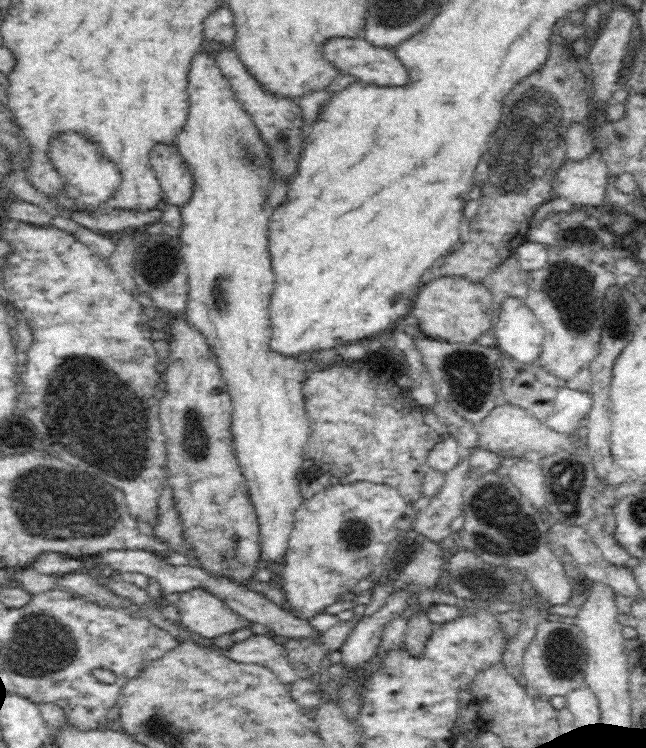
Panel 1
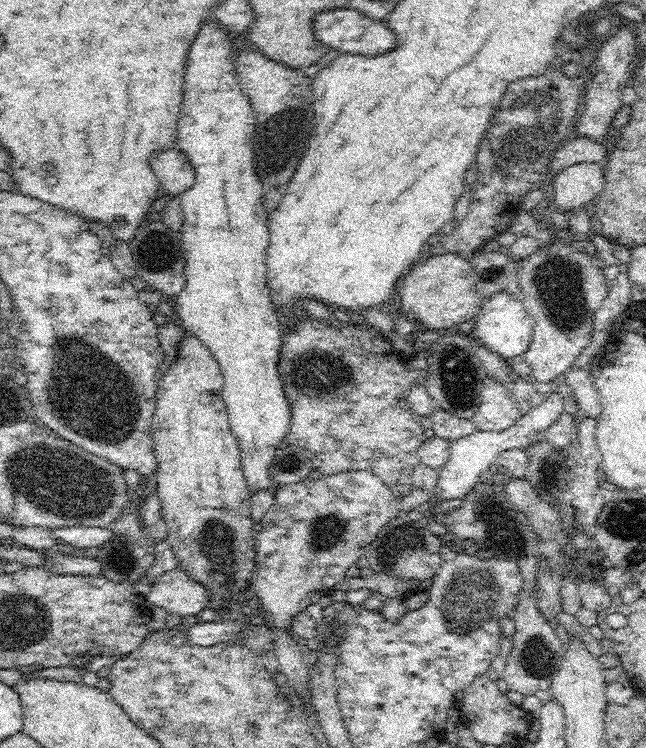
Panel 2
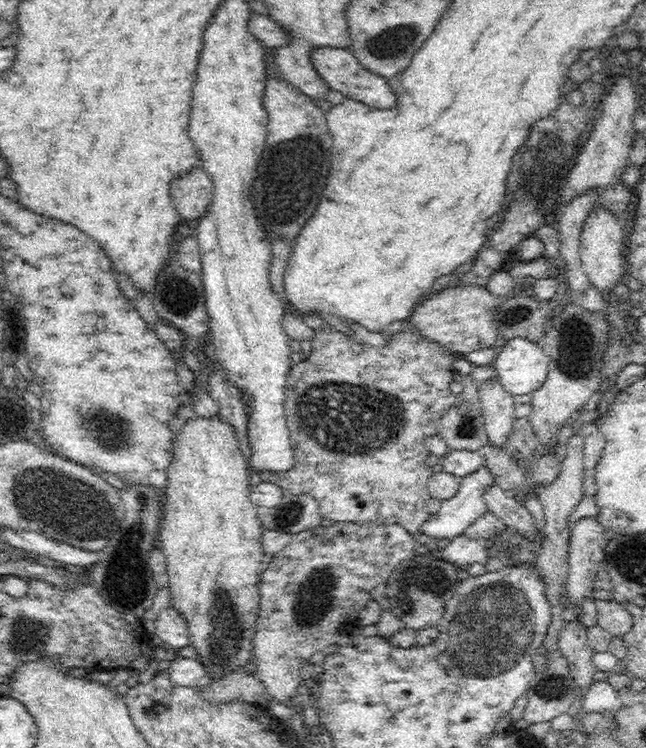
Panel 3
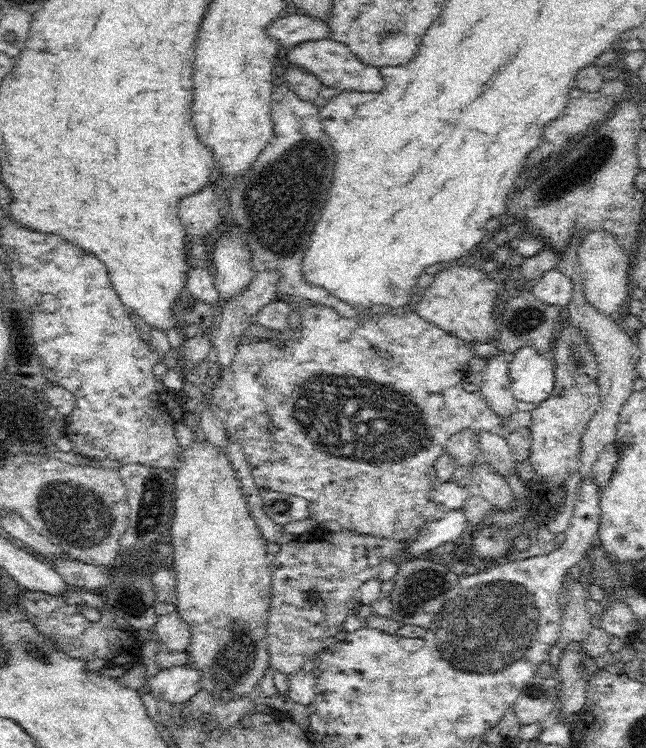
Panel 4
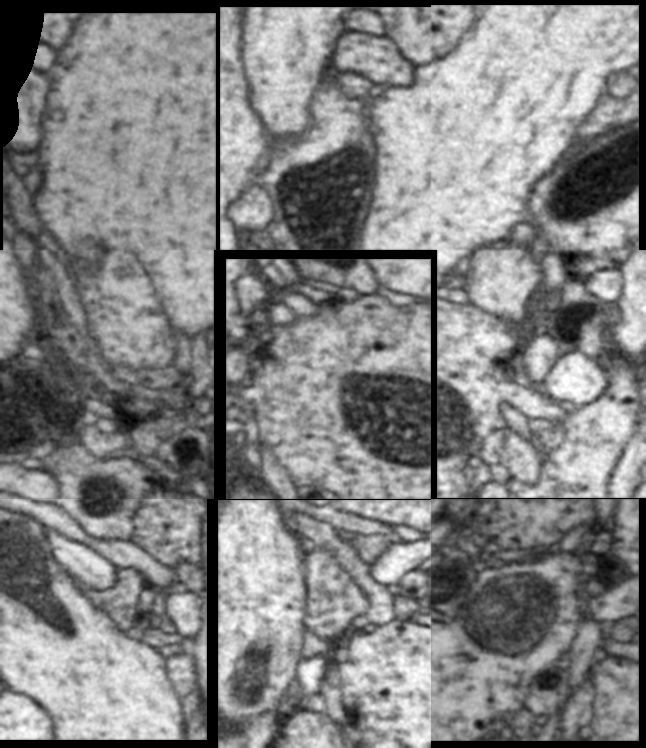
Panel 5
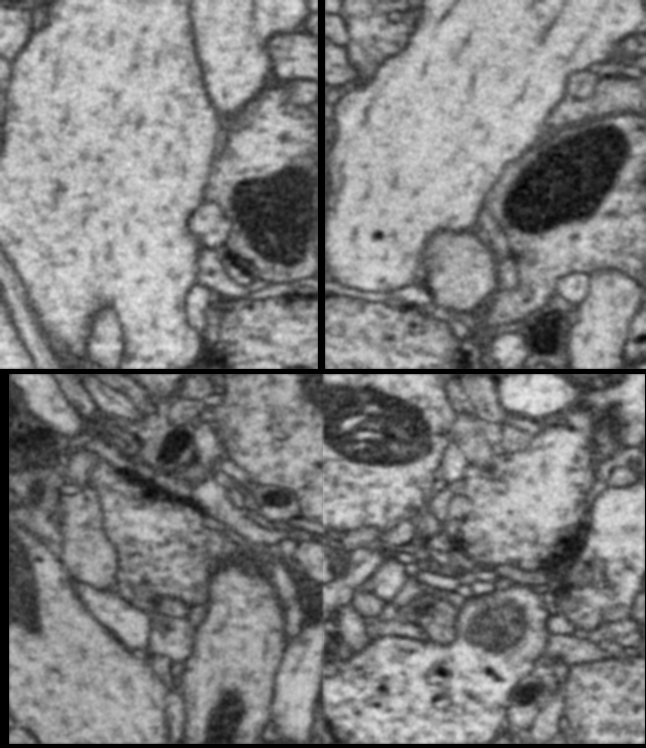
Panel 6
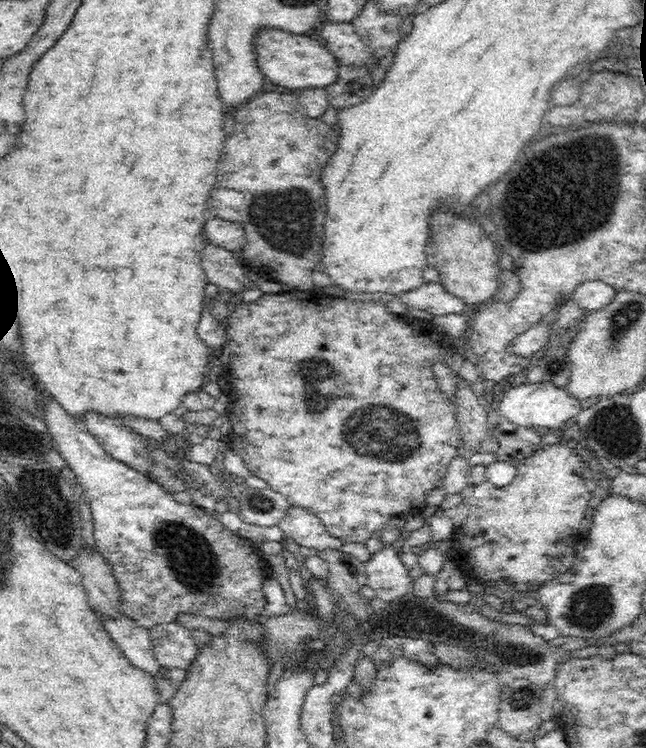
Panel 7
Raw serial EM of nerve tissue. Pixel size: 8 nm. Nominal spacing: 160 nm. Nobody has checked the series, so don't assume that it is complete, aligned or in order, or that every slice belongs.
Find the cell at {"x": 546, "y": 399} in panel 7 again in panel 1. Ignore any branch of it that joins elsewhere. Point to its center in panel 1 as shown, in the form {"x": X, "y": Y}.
{"x": 517, "y": 329}

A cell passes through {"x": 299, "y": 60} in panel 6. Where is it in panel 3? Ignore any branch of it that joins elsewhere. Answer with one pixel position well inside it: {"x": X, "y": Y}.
{"x": 342, "y": 69}

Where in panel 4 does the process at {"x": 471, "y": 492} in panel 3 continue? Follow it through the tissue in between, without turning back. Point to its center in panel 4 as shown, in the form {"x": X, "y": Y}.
{"x": 453, "y": 527}

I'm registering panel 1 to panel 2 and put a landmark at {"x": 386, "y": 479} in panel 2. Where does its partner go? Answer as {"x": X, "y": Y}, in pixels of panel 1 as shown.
{"x": 400, "y": 493}

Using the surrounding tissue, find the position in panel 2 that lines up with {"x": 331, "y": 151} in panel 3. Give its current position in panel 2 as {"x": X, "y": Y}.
{"x": 319, "y": 111}

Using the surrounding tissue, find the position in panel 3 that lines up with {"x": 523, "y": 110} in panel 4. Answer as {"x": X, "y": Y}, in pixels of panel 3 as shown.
{"x": 518, "y": 115}

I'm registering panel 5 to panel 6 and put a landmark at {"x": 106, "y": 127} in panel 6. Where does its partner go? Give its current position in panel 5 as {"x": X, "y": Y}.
{"x": 155, "y": 125}

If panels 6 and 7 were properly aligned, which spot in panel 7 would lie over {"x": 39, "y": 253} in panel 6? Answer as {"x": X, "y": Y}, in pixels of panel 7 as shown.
{"x": 39, "y": 258}

